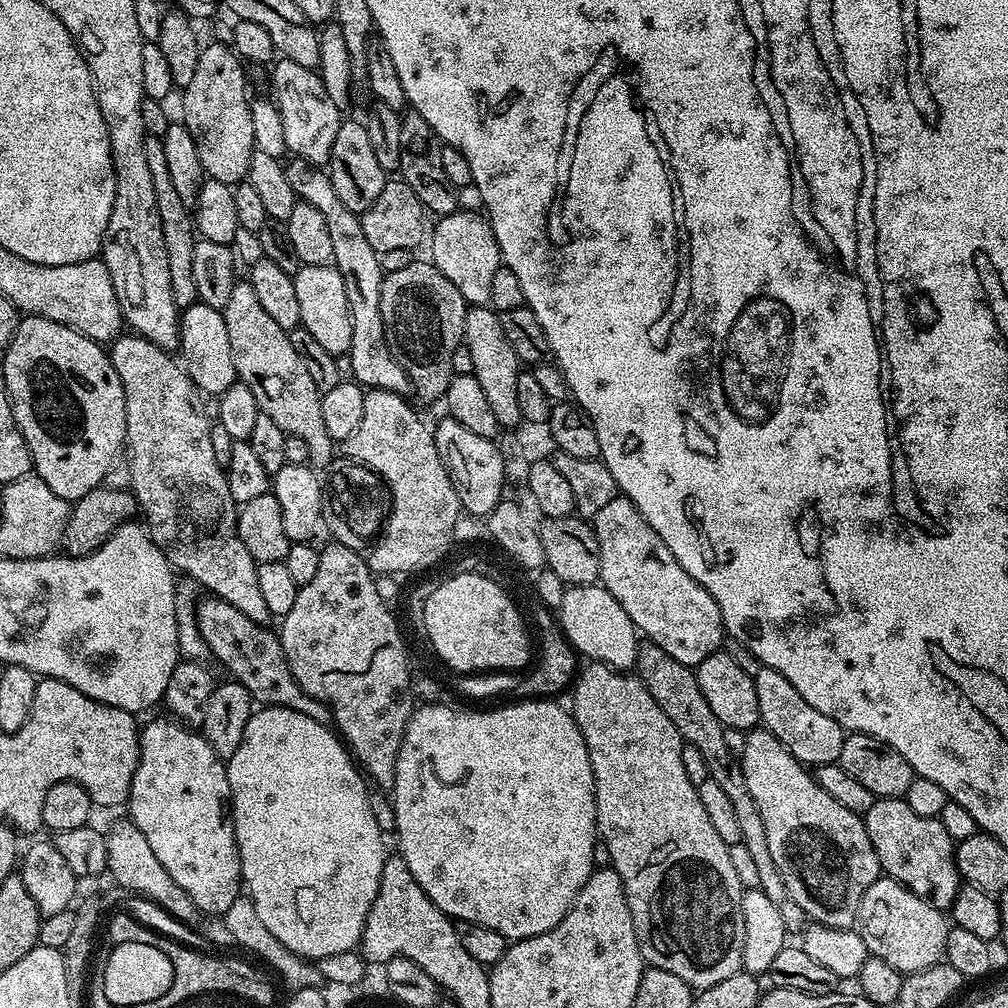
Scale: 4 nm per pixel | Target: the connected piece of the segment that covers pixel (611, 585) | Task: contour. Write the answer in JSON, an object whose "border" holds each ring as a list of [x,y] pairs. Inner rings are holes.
{"border":[[[618,494],[594,518],[600,551],[599,583],[630,614],[632,623],[670,658],[689,666],[702,663],[726,639],[724,623],[714,598],[670,554],[666,542],[642,518],[628,497]]]}

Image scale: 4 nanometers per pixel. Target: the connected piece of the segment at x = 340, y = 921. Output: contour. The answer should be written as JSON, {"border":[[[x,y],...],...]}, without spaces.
{"border":[[[264,706],[253,711],[250,722],[246,722],[246,734],[242,734],[242,742],[238,742],[238,750],[234,750],[234,754],[227,757],[226,767],[232,795],[232,825],[240,855],[240,879],[266,930],[270,930],[274,938],[278,938],[278,942],[294,955],[311,962],[319,962],[334,954],[353,951],[359,945],[360,936],[364,932],[364,923],[378,894],[386,851],[384,852],[385,837],[374,820],[374,813],[370,808],[369,785],[343,739],[329,725],[314,722],[314,718],[306,718],[306,714],[298,714],[298,710]]]}

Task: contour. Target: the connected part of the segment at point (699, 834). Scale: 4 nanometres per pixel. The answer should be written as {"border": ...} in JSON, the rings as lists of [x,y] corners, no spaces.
{"border":[[[595,662],[587,665],[589,668],[579,673],[571,689],[572,704],[570,711],[576,725],[580,728],[582,738],[586,742],[586,750],[590,754],[590,766],[594,770],[594,790],[596,791],[596,831],[599,839],[610,846],[610,867],[622,878],[622,886],[626,894],[626,902],[630,906],[630,918],[634,922],[634,930],[638,938],[640,953],[644,955],[645,965],[662,970],[670,970],[670,974],[678,974],[682,982],[686,982],[693,990],[703,990],[722,982],[722,978],[730,978],[730,974],[741,971],[742,968],[742,942],[744,941],[744,923],[742,922],[742,898],[746,889],[738,882],[738,874],[730,863],[729,844],[718,838],[718,833],[702,806],[702,798],[698,785],[690,782],[686,769],[682,766],[682,750],[685,742],[674,730],[674,722],[666,718],[662,706],[650,698],[650,690],[635,675],[625,674],[607,664]]]}

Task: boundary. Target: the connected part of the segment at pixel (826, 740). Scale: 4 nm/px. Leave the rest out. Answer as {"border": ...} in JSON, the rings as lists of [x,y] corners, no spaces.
{"border":[[[761,666],[754,679],[758,690],[760,724],[767,731],[772,732],[774,738],[778,738],[778,742],[782,742],[782,746],[786,746],[786,750],[790,750],[790,754],[794,754],[796,760],[805,766],[835,764],[839,761],[842,754],[842,742],[846,735],[846,730],[842,725],[834,722],[834,718],[822,714],[822,710],[814,710],[814,706],[810,706],[810,702],[806,702],[806,698],[802,698],[802,694],[798,694],[798,690],[794,690],[794,686],[790,686],[790,682],[786,682],[786,678],[782,678],[782,674],[778,674],[778,670]]]}

